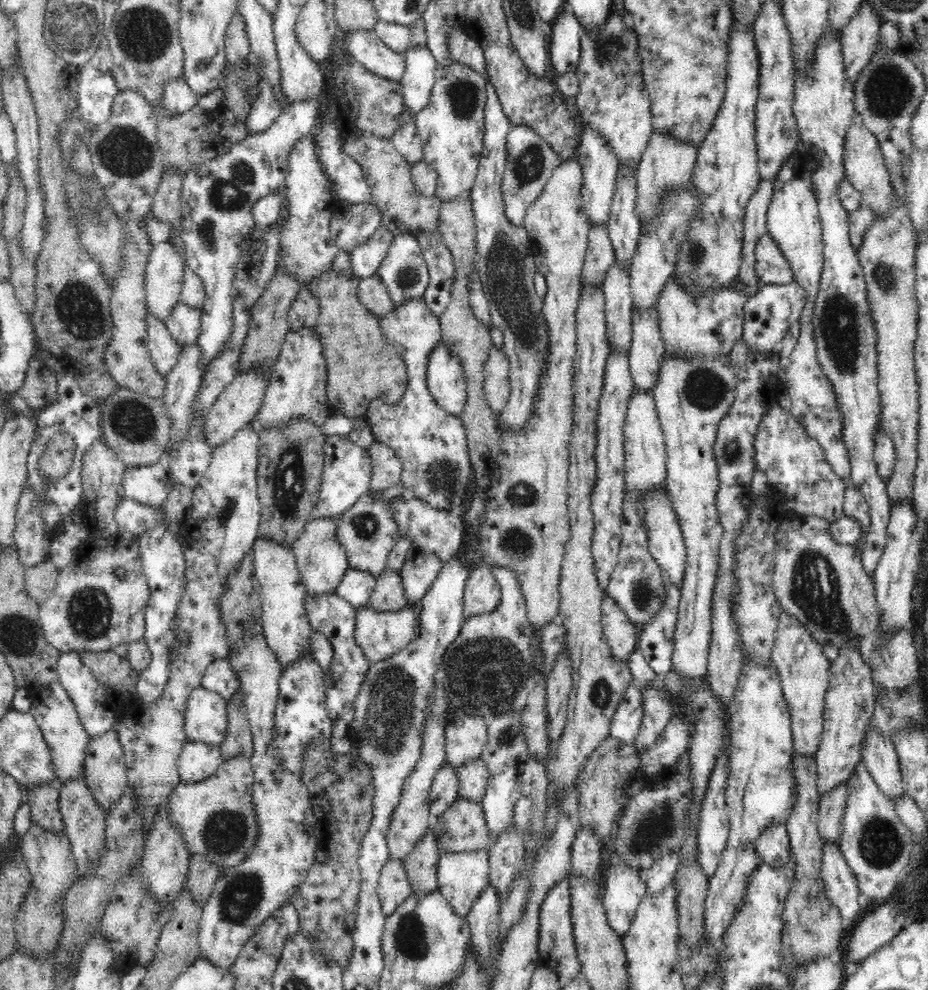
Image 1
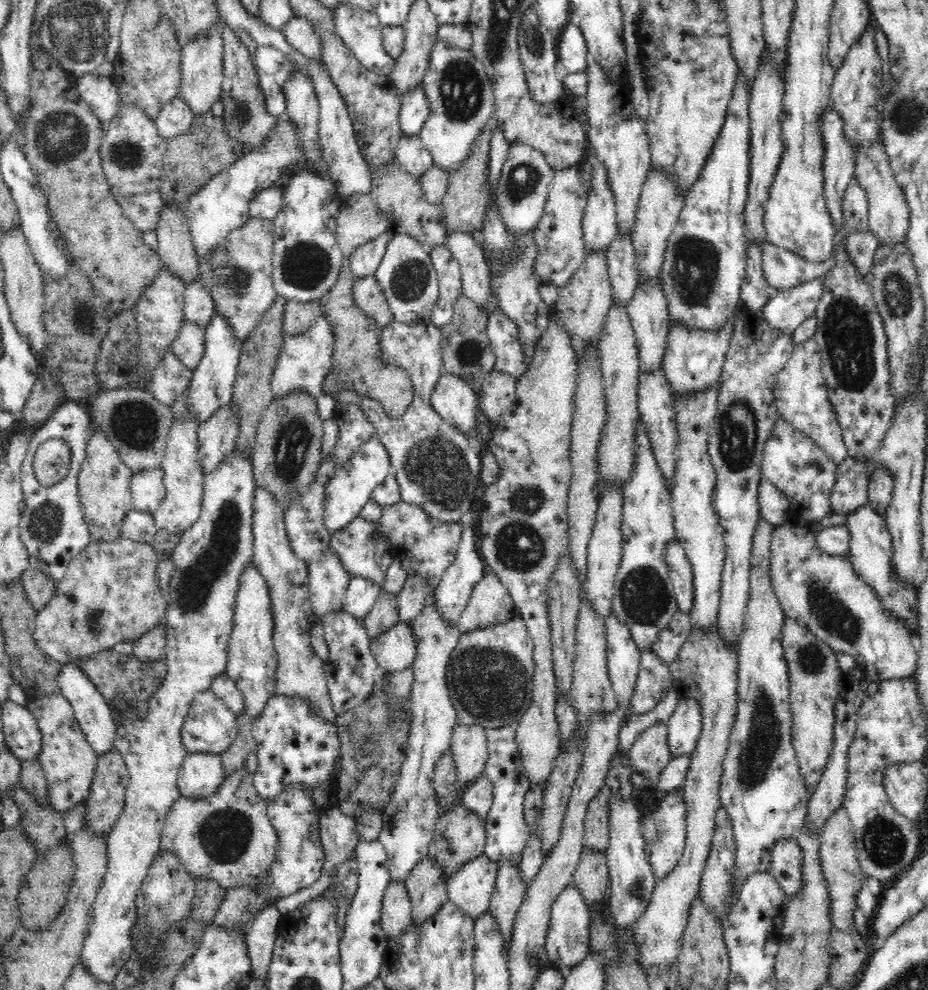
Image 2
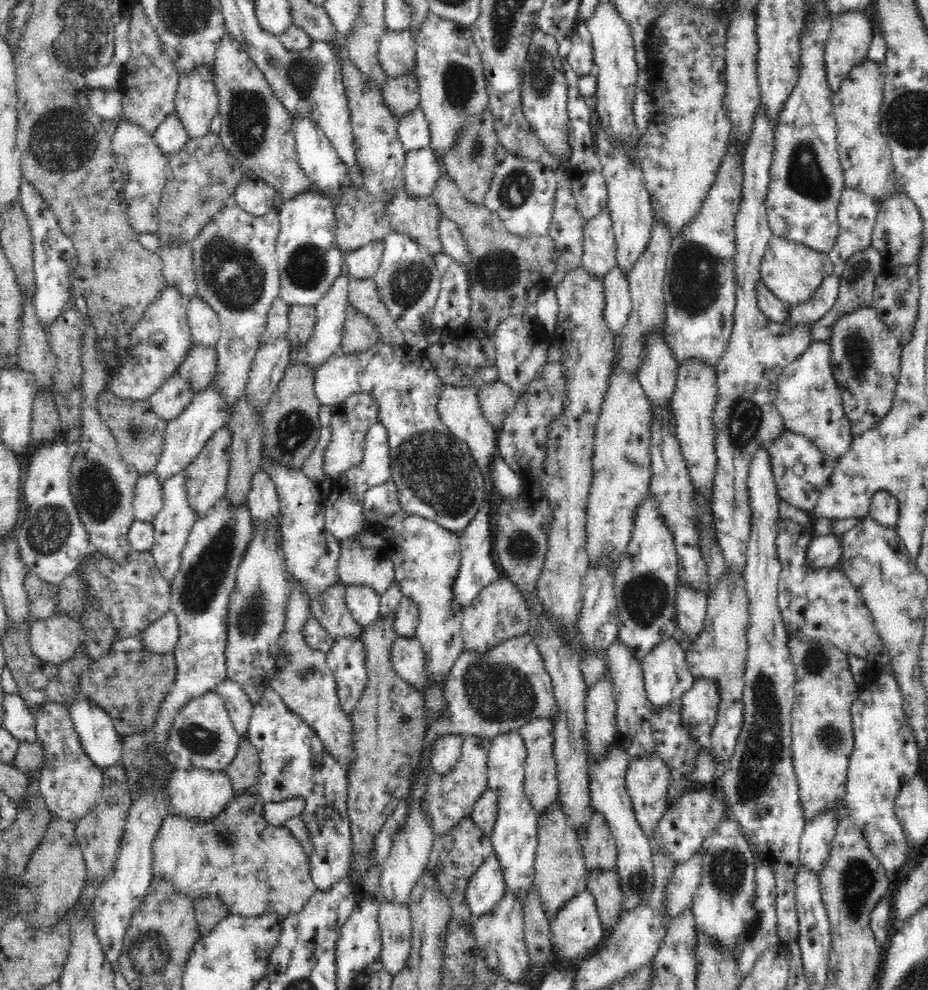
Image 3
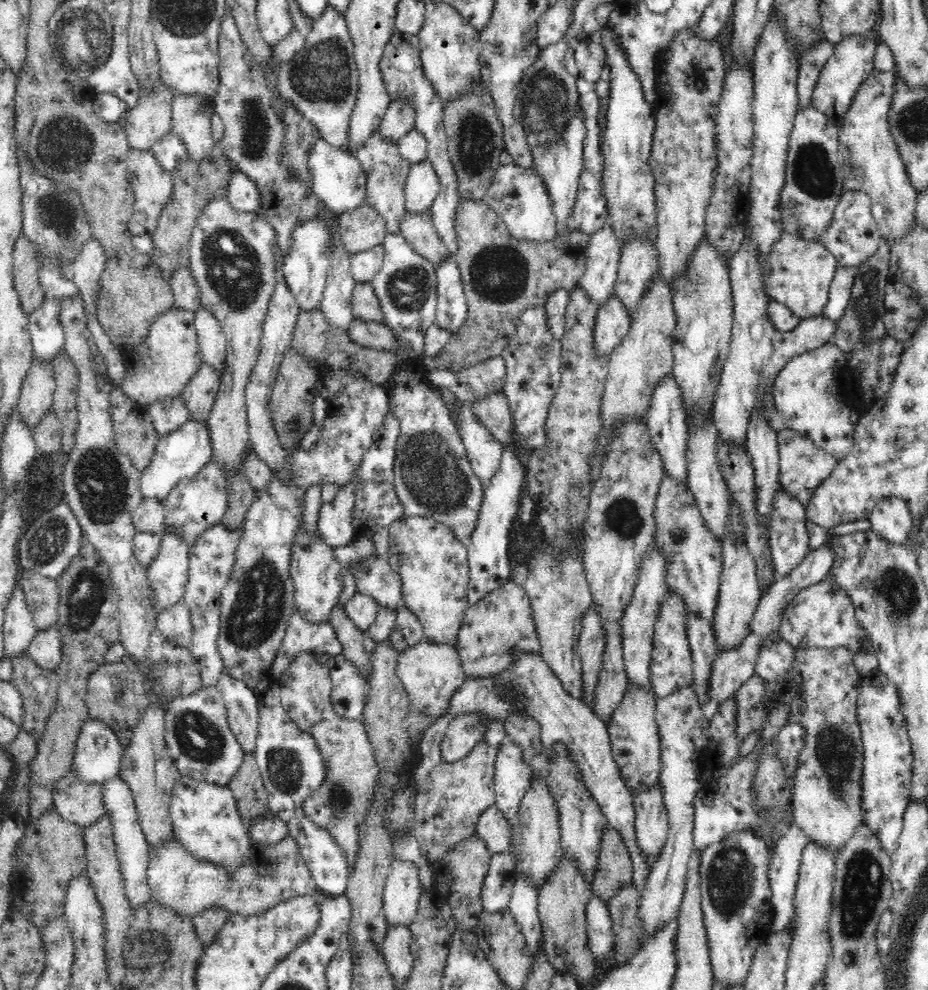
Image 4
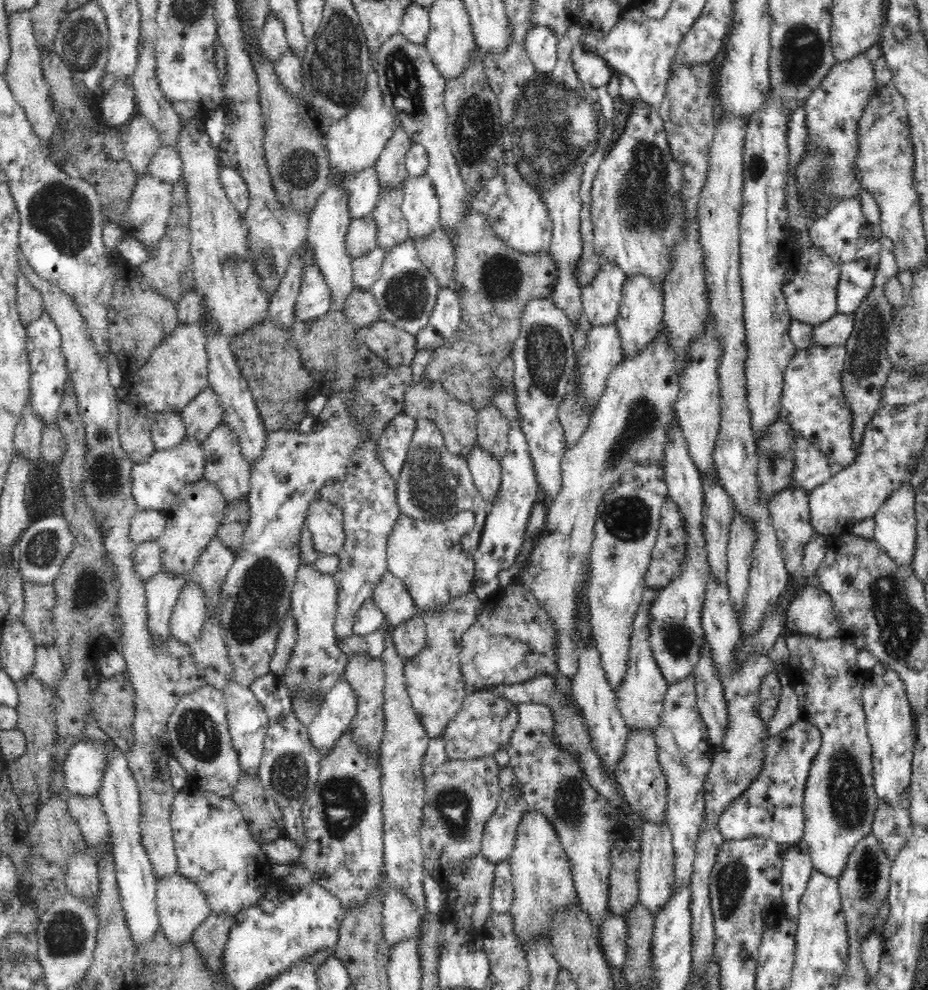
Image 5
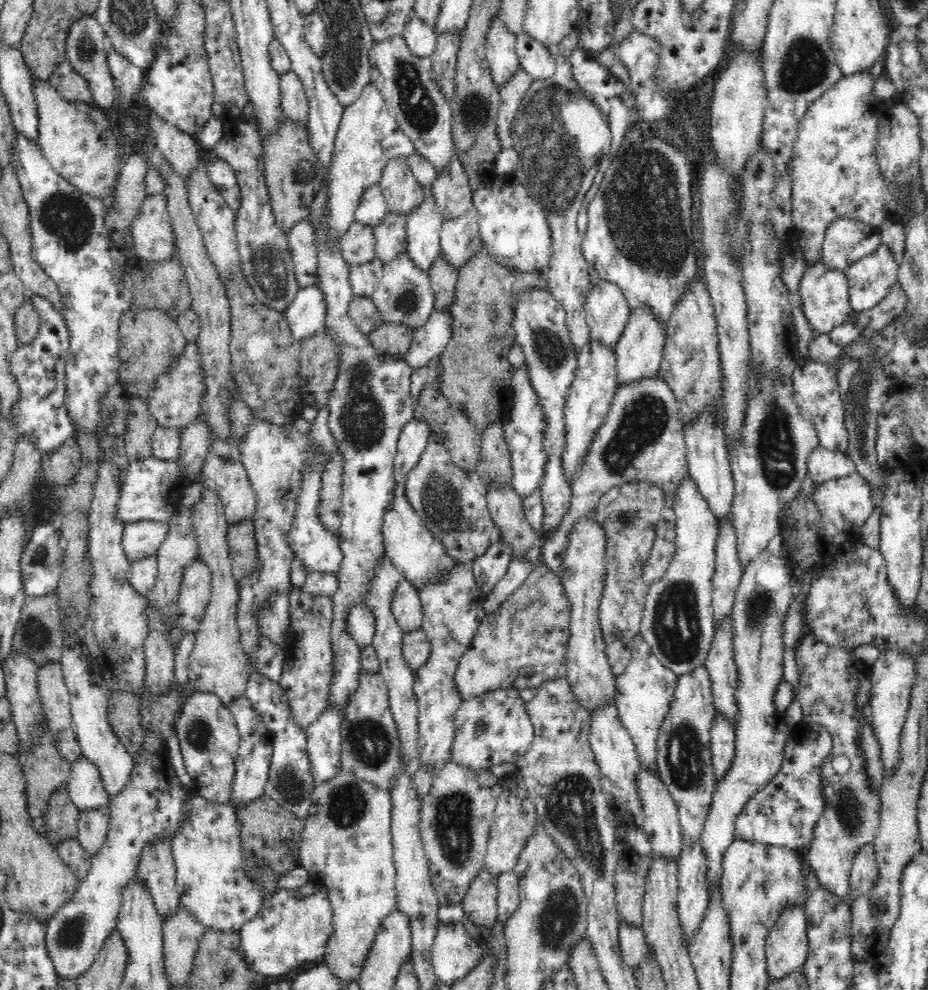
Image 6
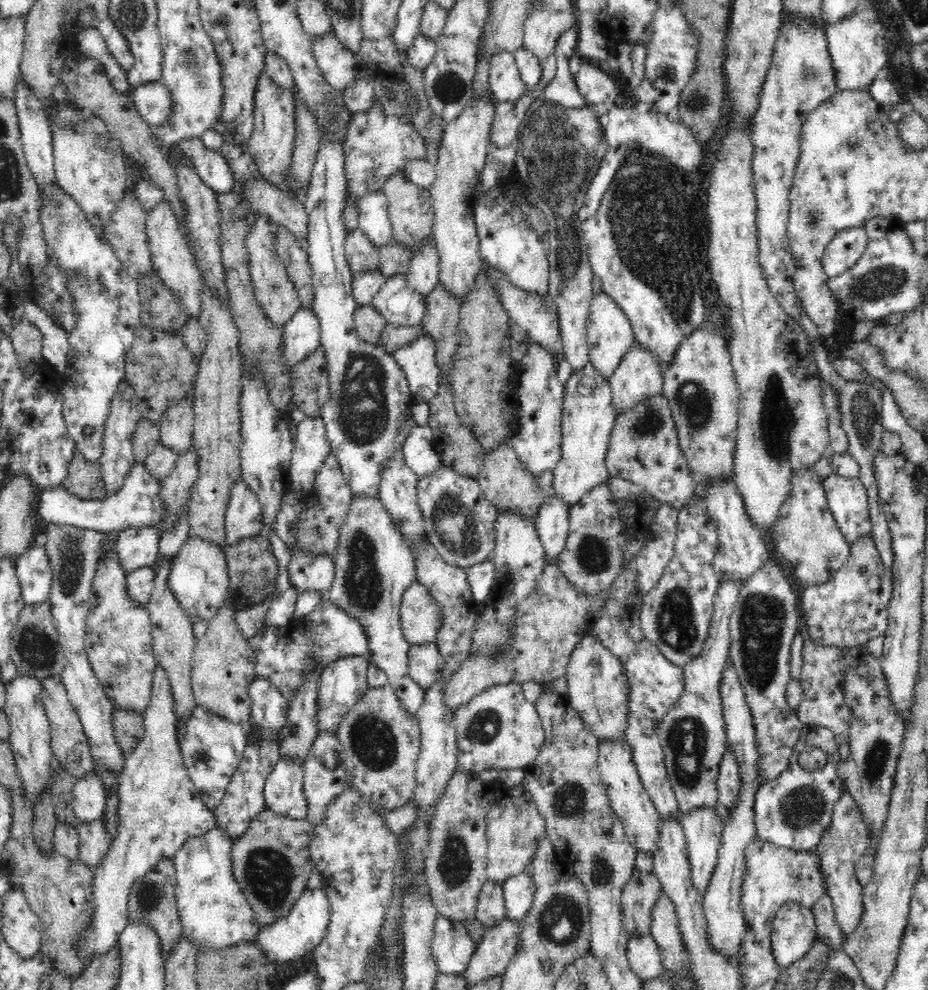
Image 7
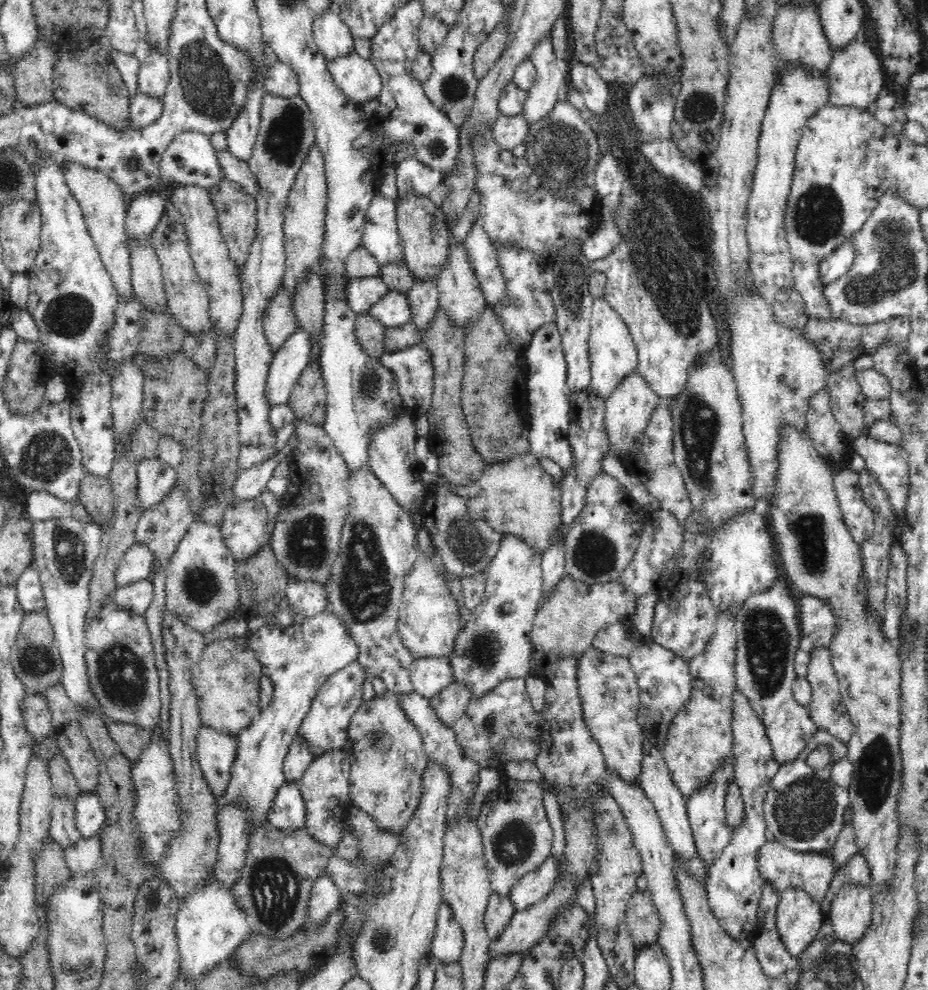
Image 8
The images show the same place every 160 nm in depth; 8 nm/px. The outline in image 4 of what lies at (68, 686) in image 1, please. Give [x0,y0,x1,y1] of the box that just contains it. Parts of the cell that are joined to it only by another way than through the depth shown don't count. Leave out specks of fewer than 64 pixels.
[73,719,124,785]

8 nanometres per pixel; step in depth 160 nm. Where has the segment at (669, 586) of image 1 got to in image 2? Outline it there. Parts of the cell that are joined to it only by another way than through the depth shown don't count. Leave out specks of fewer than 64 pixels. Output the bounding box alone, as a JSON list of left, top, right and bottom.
[650,611,692,664]

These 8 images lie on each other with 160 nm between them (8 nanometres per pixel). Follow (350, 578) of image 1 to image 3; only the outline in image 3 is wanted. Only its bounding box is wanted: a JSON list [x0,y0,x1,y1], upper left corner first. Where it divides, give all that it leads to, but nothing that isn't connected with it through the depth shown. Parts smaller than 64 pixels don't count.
[345,585,381,627]

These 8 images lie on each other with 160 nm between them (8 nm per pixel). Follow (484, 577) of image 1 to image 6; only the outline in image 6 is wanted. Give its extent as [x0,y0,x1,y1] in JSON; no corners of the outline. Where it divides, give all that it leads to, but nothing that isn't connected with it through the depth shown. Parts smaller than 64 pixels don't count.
[454,566,571,700]

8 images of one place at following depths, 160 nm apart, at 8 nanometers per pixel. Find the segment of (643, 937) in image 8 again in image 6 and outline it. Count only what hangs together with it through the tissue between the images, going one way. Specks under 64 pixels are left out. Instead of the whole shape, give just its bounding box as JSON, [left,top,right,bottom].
[615,850,652,928]

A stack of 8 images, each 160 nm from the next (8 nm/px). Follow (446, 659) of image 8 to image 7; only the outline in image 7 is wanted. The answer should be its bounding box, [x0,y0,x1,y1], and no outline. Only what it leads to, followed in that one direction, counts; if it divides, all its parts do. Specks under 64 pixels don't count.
[408,641,444,690]

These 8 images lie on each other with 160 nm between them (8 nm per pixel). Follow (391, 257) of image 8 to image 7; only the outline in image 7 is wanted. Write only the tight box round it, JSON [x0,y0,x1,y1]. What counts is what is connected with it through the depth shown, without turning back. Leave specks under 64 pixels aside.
[358,190,394,248]

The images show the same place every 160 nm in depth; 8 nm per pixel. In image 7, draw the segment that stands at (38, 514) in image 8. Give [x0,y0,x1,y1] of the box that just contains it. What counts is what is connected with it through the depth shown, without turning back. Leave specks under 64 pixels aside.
[36,463,167,534]

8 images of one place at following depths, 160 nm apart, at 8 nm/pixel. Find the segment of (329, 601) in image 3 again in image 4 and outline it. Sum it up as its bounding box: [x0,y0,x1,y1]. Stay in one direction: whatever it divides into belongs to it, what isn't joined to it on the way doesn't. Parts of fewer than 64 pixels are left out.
[326,603,376,700]

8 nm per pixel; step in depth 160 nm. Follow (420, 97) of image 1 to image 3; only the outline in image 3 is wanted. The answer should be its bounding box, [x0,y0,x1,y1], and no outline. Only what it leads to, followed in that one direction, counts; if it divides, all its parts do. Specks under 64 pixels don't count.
[397,107,431,152]

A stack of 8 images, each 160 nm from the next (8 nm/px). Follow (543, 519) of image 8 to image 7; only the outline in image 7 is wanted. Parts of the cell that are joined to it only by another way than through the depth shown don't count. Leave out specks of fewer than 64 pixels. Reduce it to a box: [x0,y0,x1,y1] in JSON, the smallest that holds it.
[476,442,548,523]

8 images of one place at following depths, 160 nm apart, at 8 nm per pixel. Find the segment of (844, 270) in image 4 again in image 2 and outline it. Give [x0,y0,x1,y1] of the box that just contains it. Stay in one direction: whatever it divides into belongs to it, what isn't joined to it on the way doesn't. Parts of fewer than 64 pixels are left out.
[758,277,823,335]

